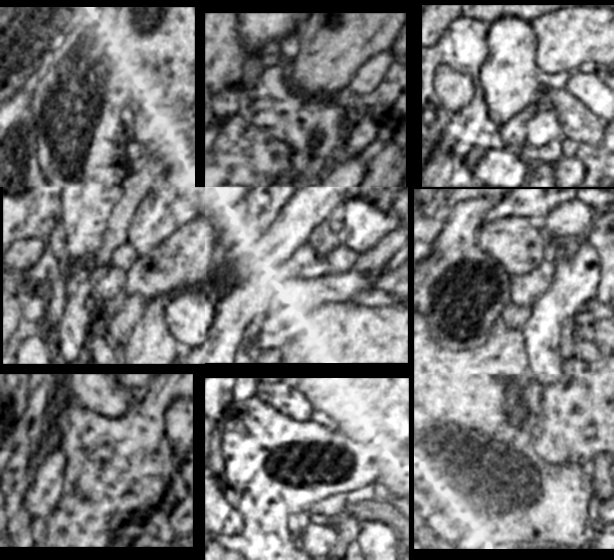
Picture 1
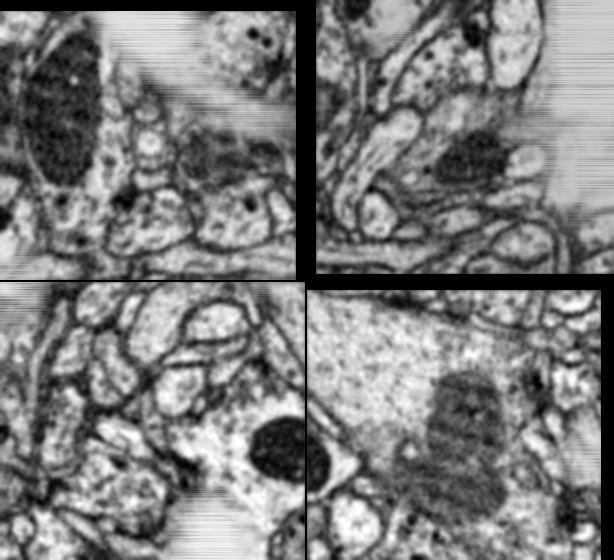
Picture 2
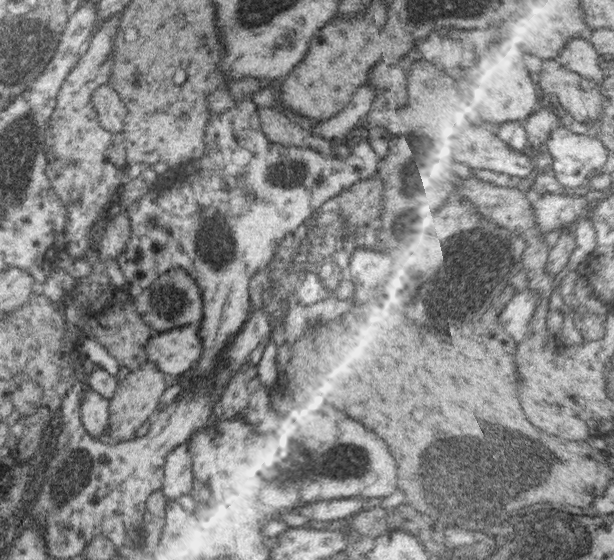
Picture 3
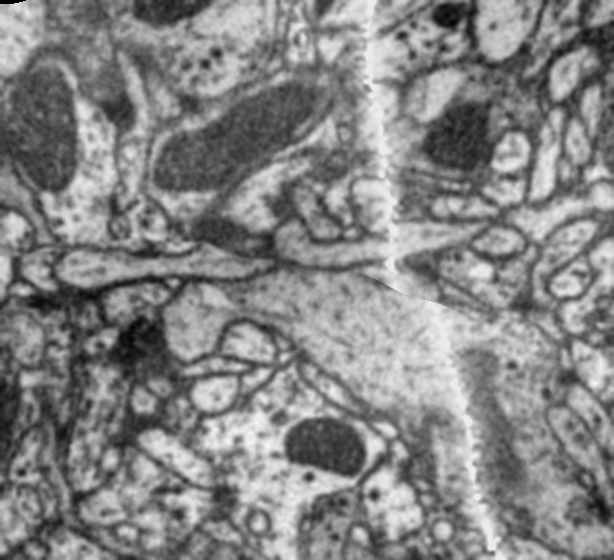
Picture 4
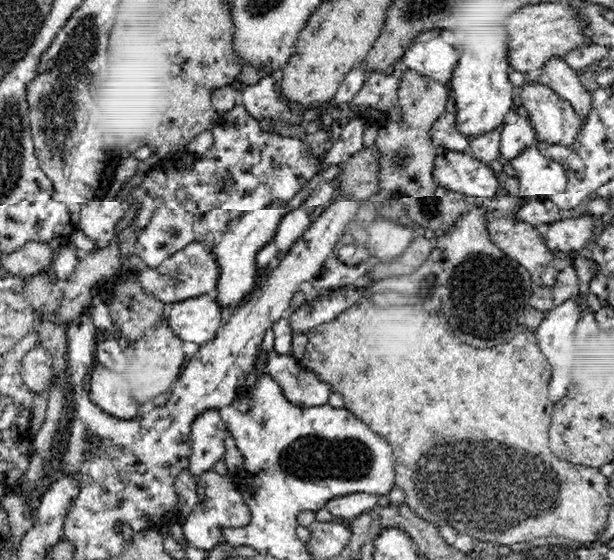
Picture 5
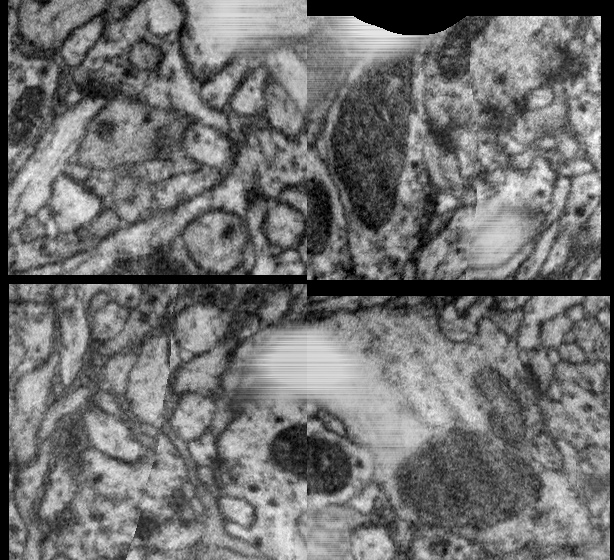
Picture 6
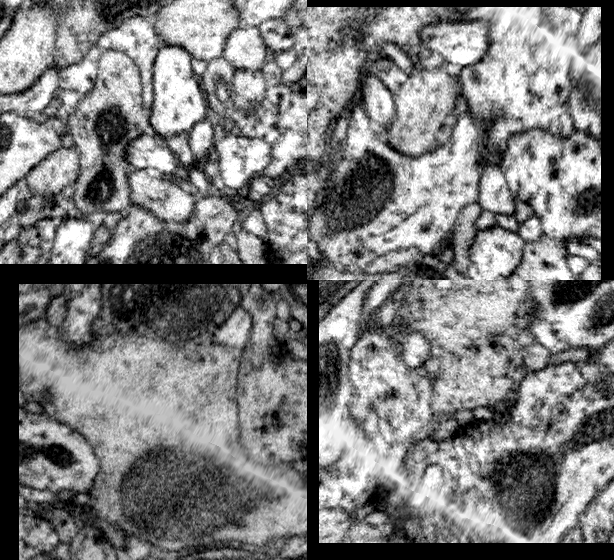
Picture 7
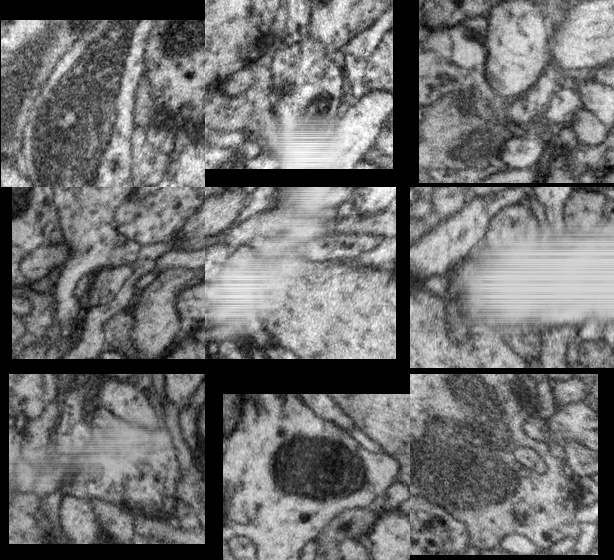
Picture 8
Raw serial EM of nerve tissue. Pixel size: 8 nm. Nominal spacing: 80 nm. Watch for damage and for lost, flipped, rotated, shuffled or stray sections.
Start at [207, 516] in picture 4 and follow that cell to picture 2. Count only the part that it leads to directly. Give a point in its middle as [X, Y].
[132, 491]

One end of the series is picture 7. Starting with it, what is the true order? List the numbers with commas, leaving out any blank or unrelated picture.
7, 3, 5, 1, 6, 8, 2, 4

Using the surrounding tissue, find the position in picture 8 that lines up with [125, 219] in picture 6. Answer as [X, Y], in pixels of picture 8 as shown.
[436, 213]

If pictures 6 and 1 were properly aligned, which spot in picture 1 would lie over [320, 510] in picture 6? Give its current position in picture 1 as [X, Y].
[324, 500]

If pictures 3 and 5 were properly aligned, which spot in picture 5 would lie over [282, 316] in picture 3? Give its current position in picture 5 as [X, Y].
[298, 296]

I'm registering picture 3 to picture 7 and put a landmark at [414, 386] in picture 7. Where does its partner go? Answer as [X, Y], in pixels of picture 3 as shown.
[106, 150]

